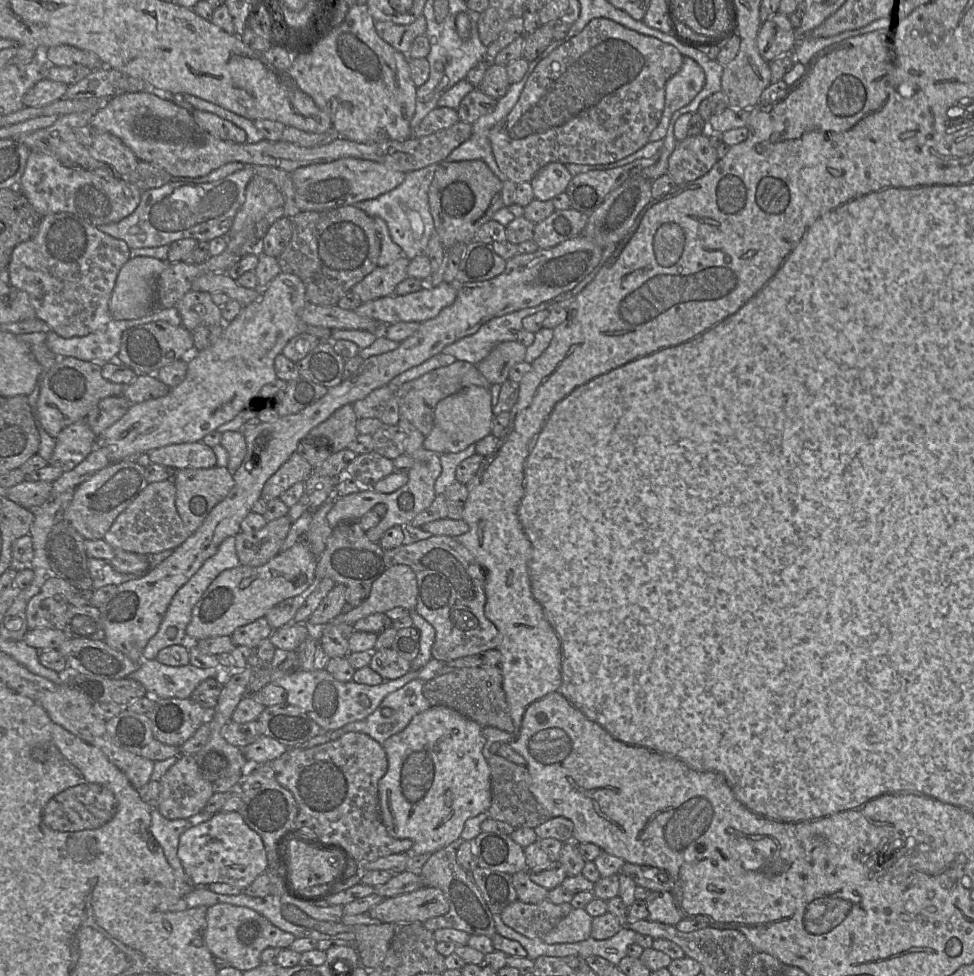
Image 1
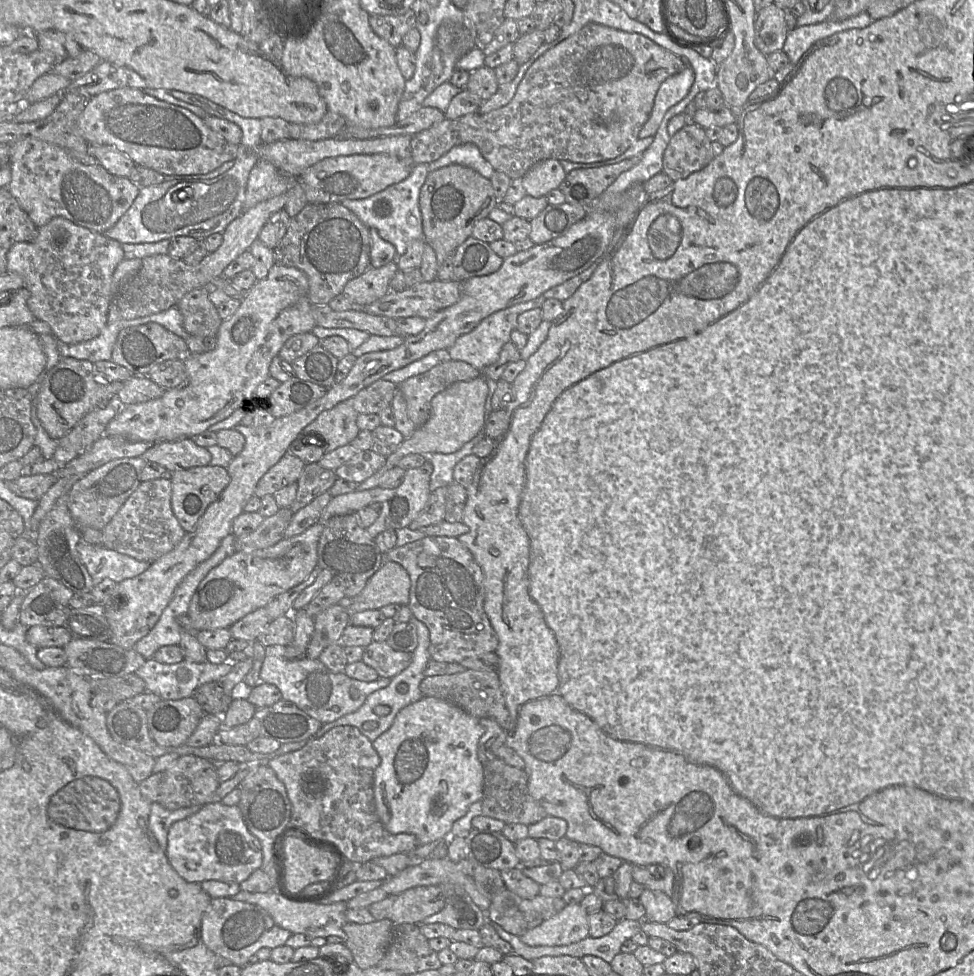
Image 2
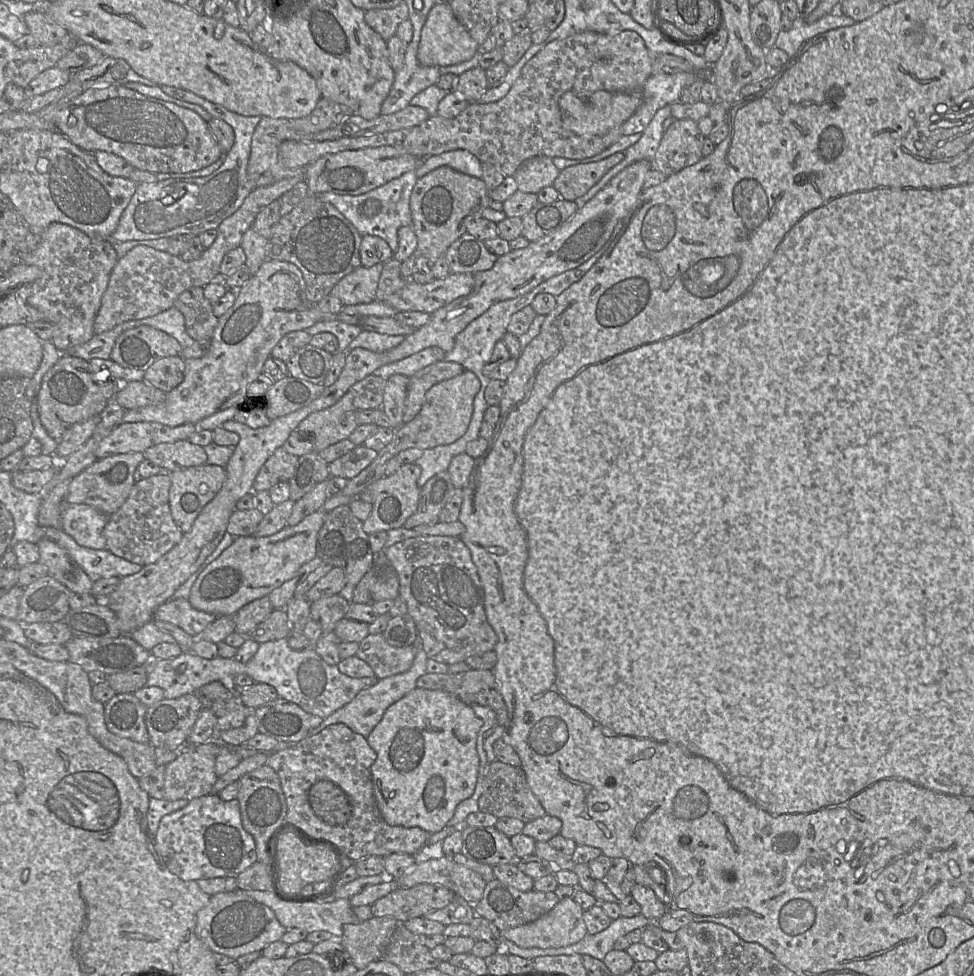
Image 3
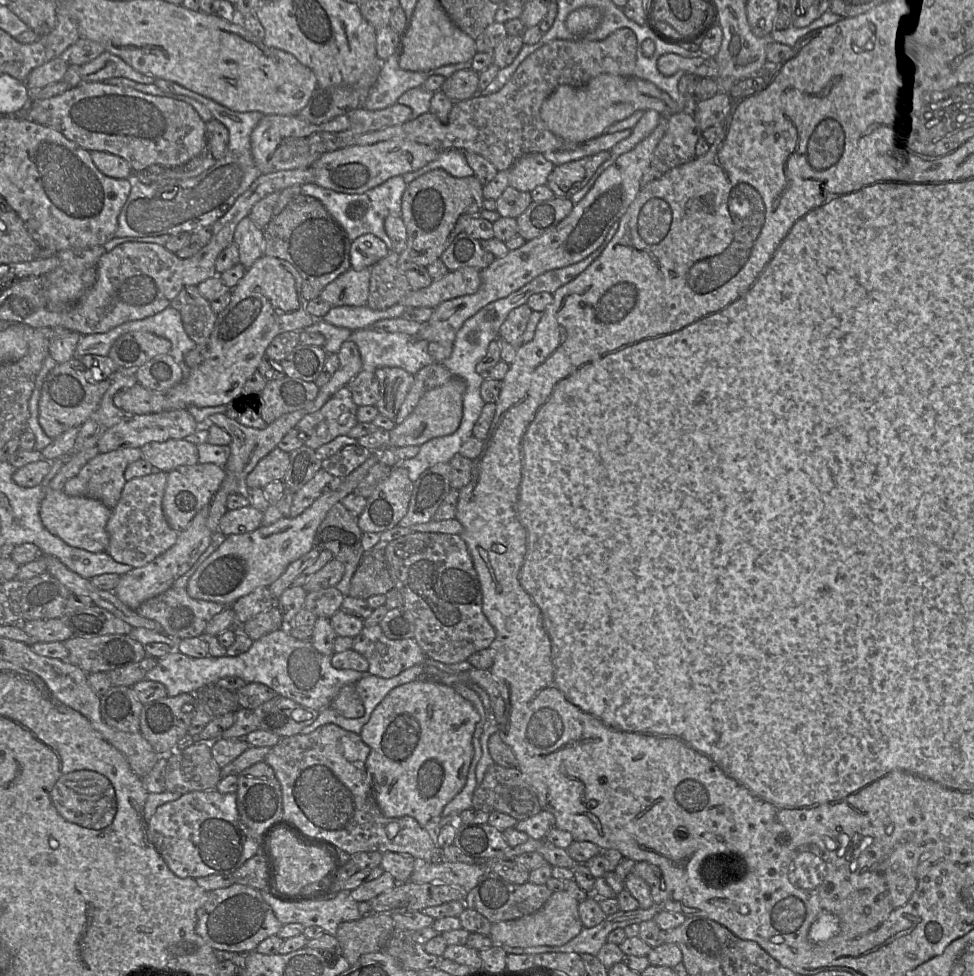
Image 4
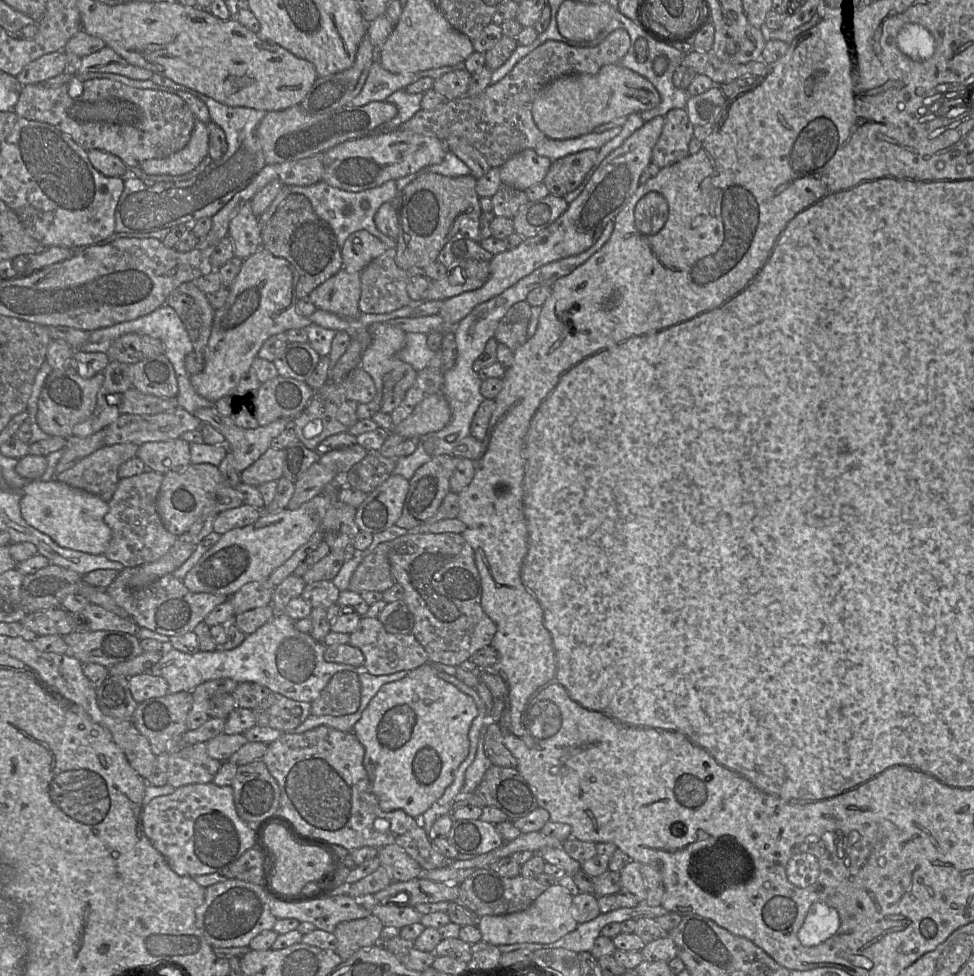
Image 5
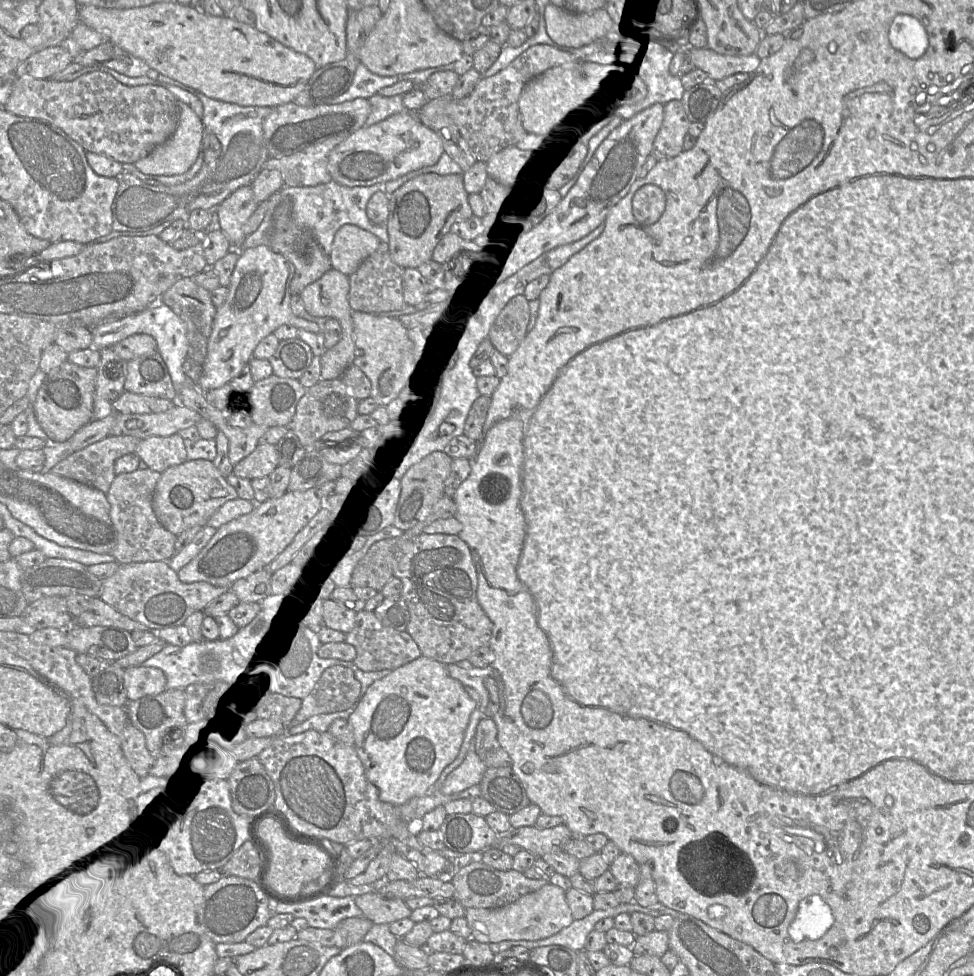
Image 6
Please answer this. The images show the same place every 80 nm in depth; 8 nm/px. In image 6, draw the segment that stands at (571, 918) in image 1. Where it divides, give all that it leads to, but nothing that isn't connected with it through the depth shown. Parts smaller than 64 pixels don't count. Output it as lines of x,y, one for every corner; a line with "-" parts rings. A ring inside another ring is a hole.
550,883
500,908
465,908
464,918
473,939
486,944
507,940
542,940
555,935
574,921
565,891

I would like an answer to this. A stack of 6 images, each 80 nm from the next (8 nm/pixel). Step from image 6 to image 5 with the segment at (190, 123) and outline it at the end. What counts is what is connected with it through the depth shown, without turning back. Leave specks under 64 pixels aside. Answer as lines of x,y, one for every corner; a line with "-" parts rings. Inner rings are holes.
197,120
187,145
165,158
143,161
139,168
148,175
182,175
195,169
208,156
207,124

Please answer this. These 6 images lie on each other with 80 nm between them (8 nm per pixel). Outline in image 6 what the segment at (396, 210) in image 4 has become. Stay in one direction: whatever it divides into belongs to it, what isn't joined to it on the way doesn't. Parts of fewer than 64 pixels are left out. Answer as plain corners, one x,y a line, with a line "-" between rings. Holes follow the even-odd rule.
335,181
311,187
283,187
279,192
281,202
290,200
293,205
293,214
296,222
310,229
316,237
322,250
329,255
336,232
346,224
365,229
376,235
383,243
389,242
386,227
373,224
366,211
366,206
372,195
378,191
384,192
385,183
372,186
348,187

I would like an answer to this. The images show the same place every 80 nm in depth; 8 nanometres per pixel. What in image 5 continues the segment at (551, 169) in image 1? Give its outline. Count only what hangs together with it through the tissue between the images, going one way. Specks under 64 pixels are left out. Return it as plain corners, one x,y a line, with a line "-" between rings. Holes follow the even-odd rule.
533,149
523,150
499,167
501,182
525,191
543,182
551,163
549,158
537,154

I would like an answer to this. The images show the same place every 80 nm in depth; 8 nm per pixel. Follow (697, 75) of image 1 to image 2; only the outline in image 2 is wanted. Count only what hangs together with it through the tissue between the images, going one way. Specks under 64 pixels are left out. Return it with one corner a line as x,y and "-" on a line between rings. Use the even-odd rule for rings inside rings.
687,65
680,73
667,78
660,85
650,117
641,129
639,138
654,137
667,110
687,96
694,79
694,71

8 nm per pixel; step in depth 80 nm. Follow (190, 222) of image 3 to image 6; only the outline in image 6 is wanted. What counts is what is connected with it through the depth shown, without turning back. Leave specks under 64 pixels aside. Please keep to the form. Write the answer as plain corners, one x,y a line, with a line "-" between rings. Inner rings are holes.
152,68
147,71
147,76
191,92
201,100
204,109
201,120
205,130
213,132
219,139
221,153
216,160
204,164
193,179
174,186
151,185
127,171
120,173
116,176
119,188
112,205
114,231
151,231
165,222
186,220
195,209
215,211
234,191
249,185
269,159
263,135
263,122
275,107
240,106
213,99

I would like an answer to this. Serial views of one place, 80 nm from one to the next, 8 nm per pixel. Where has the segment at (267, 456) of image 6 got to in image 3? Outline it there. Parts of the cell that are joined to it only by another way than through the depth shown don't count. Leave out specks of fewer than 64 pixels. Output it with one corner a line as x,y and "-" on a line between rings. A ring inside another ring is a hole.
279,447
260,468
252,492
269,491
280,482
289,482
296,471
298,458

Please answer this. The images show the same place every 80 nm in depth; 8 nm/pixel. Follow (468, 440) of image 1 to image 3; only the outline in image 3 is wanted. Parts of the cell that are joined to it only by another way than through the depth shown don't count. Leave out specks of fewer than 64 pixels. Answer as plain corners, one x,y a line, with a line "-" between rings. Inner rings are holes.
466,369
460,375
431,387
426,393
423,406
418,415
410,422
395,428
392,441
377,452
376,458
369,466
354,478
349,479
346,487
340,493
346,496
358,497
370,485
385,475
387,462
403,450
410,448
426,450
457,441
468,429
473,414
474,398
480,388
481,382
477,375

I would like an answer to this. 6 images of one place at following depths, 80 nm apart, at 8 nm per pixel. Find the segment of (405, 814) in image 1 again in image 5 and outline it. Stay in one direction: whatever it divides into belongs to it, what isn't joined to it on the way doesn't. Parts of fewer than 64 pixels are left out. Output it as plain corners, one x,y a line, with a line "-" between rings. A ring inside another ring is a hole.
430,662
409,671
408,674
400,680
384,684
371,699
365,710
362,712
361,718
353,728
353,733
365,749
363,765
367,771
371,788
377,797
380,808
383,811
401,809
413,818
417,818
428,810
444,794
447,787
451,785
456,770
467,757
470,745
468,736
469,729
477,715
478,709
473,698
460,691
453,684
440,678

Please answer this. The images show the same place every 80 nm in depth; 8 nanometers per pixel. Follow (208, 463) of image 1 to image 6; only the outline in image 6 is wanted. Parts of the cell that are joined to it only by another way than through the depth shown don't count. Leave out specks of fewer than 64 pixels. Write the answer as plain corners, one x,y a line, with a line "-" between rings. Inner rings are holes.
179,434
142,439
134,453
142,464
159,473
188,461
184,439

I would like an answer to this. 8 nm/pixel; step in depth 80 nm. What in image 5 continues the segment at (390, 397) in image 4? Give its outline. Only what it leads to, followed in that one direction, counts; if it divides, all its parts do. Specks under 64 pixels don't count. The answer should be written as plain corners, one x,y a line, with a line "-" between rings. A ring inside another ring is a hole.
388,322
374,323
367,330
371,340
362,352
359,366
374,381
376,388
374,402
379,406
379,411
390,415
403,401
407,391
414,384
418,372
397,357
398,352
405,346
406,332

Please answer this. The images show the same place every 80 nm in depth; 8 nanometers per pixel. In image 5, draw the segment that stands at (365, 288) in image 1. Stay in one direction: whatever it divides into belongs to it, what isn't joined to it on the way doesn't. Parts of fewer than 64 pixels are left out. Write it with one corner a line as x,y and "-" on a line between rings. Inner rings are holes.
341,269
315,288
309,294
308,299
318,310
353,319
361,313
359,310
360,295
360,273

